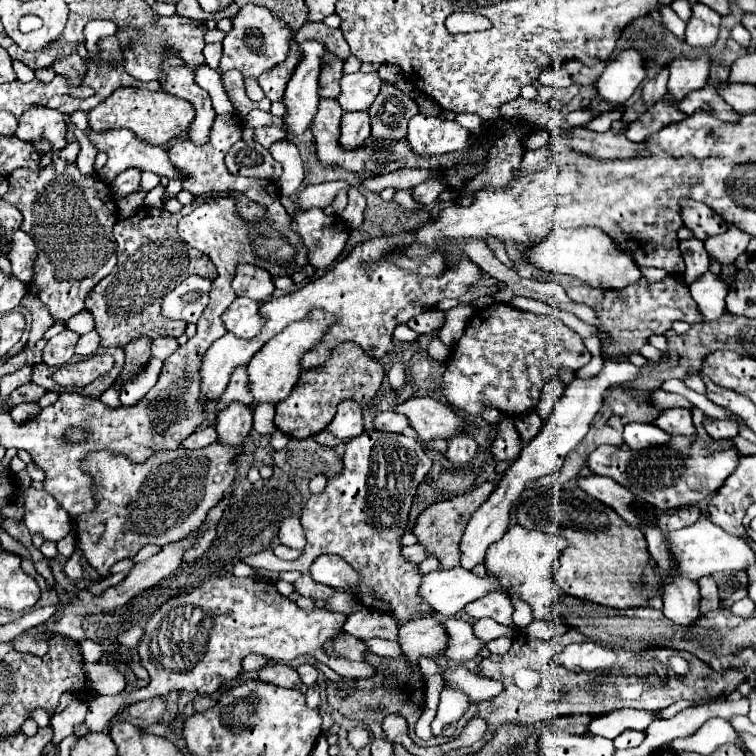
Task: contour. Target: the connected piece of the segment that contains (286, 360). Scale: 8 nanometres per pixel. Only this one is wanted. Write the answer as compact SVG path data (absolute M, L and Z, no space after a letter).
M312 310L308 314L308 318L288 324L280 334L276 334L272 340L268 340L264 344L264 350L260 350L248 364L250 390L254 394L254 400L276 404L276 402L288 398L288 394L296 386L298 376L302 372L300 358L306 354L306 350L312 350L316 346L316 342L320 342L320 338L328 332L326 326L334 326L334 322L336 322L334 314L328 314L324 310Z

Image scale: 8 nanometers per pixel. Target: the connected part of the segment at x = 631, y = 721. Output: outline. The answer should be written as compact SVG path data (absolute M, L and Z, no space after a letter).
M687 700L677 701L660 711L646 711L646 710L614 710L602 716L596 716L592 720L592 724L588 726L588 732L604 736L604 738L616 738L618 734L622 734L624 730L646 730L650 726L650 722L656 719L668 719L675 716L681 710L695 706L696 703Z

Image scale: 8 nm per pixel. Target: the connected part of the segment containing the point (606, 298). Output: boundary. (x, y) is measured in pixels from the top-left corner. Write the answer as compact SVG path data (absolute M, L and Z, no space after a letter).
M672 274L666 276L666 280L654 284L642 278L638 284L626 286L622 290L600 290L586 284L568 286L566 290L574 302L582 302L598 314L602 322L598 330L608 334L608 338L602 340L602 352L612 360L626 360L630 352L638 352L648 342L650 334L664 334L674 320L684 320L688 324L702 322L702 314L698 312L698 306L690 296L688 286L684 286Z

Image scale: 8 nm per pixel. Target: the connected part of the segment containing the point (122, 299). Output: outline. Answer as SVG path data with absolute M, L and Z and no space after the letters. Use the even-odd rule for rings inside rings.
M140 208L132 218L120 220L114 226L114 238L118 242L118 254L120 262L116 264L116 270L108 278L102 278L100 284L94 286L92 294L88 294L84 308L94 316L96 332L102 338L102 346L126 346L130 340L138 336L172 336L178 338L186 330L186 322L164 318L160 312L162 298L178 286L182 280L186 280L192 274L198 274L202 278L216 278L216 266L204 256L202 252L190 248L184 242L178 240L176 224L180 220L180 214L170 214L164 208ZM128 232L138 242L128 242Z

